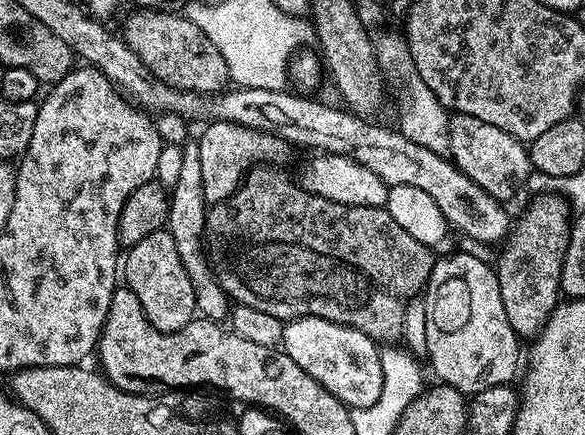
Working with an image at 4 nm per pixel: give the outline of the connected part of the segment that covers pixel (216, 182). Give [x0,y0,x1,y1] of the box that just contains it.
[196,122,288,204]

